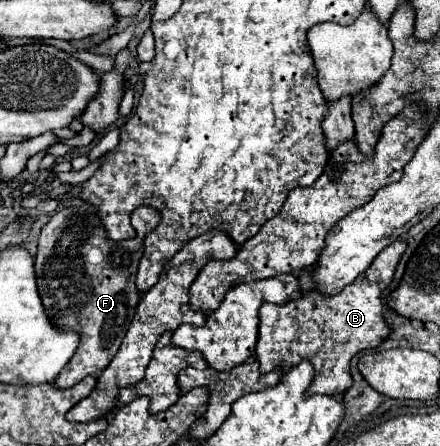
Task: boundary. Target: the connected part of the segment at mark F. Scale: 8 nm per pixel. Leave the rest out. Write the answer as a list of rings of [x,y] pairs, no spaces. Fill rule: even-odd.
[[[64,207],[42,227],[38,253],[34,261],[36,285],[52,325],[80,333],[80,345],[62,373],[54,379],[54,387],[68,389],[92,375],[98,377],[118,353],[128,325],[140,303],[134,285],[138,263],[144,251],[142,239],[130,239],[124,249],[106,237],[102,221],[92,213],[76,207]],[[94,255],[100,255],[94,259]]]

